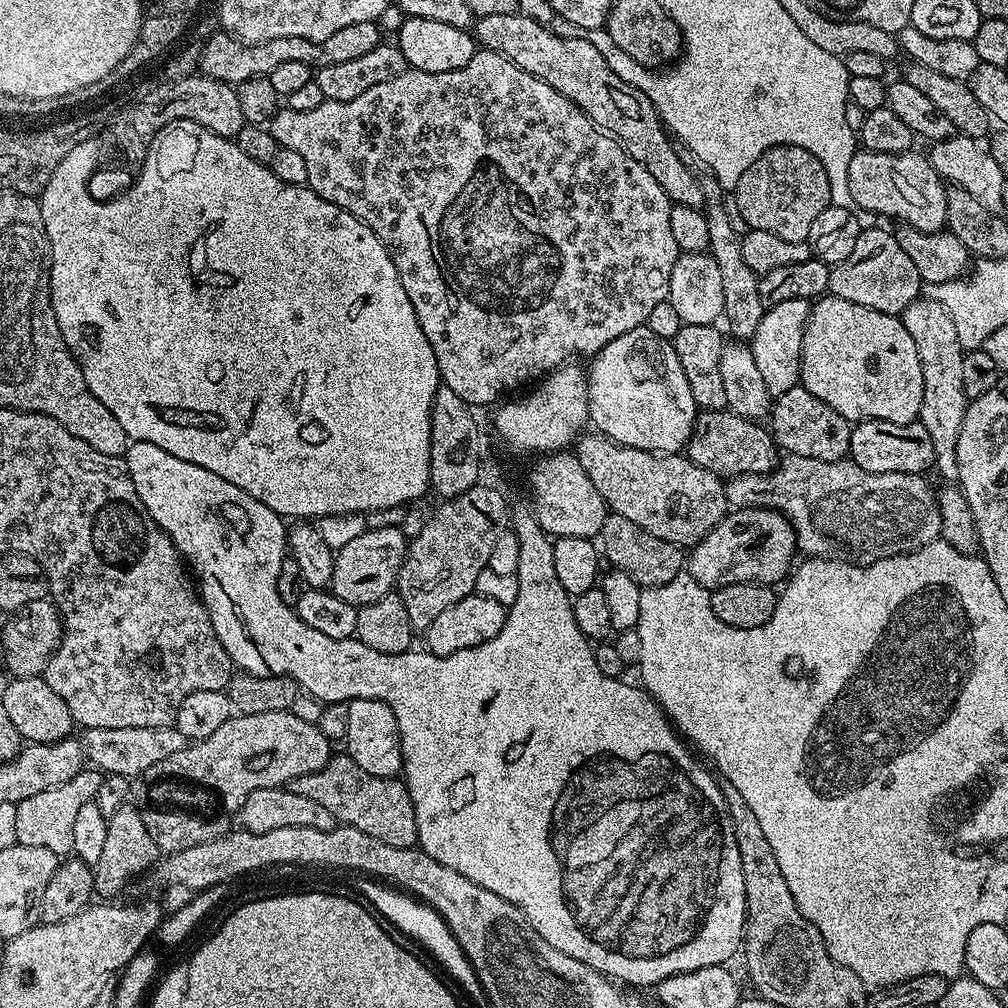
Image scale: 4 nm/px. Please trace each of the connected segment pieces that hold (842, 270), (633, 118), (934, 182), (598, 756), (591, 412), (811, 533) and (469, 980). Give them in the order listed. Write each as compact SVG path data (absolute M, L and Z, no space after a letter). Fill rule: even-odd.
M880 226L865 228L860 233L854 250L842 258L842 262L831 265L828 292L857 306L870 306L882 314L900 316L916 300L921 299L922 281L914 262L906 255L906 250L898 246L895 235Z
M517 10L510 14L479 17L474 24L474 39L481 49L502 54L522 70L534 74L534 78L554 86L558 94L570 98L570 102L581 108L592 123L600 127L600 131L616 139L634 162L646 166L646 170L654 174L654 182L662 186L673 204L703 209L701 177L692 176L683 158L676 153L677 145L670 139L650 98L622 82L622 78L610 70L606 58L602 58L602 50L598 50L594 42L580 34L559 36L552 30L549 25L539 24Z
M857 150L850 158L850 198L854 198L856 208L875 213L877 217L889 216L892 220L900 220L901 225L917 228L923 232L938 232L947 225L946 198L948 188L945 181L934 170L931 159L927 155L919 156L919 151L902 154L878 154Z
M138 440L129 443L126 453L126 463L128 465L130 478L134 482L134 490L138 490L138 498L142 498L142 506L146 506L150 518L154 518L156 525L172 539L174 546L180 551L181 557L186 561L187 567L191 569L193 573L196 571L197 574L200 575L200 584L198 580L200 599L203 600L206 610L210 614L210 622L214 626L214 634L218 634L218 642L222 642L226 654L230 654L232 663L237 669L247 669L249 667L248 656L252 656L256 652L257 658L268 667L265 669L267 669L271 675L290 677L295 684L300 685L301 689L308 694L316 694L316 691L328 692L332 688L332 648L336 648L336 688L344 695L343 699L345 701L357 700L358 698L385 700L390 706L390 710L394 710L394 718L398 722L400 749L402 750L402 758L404 759L402 779L405 786L408 788L410 802L414 802L414 818L418 822L418 847L421 852L430 854L430 858L434 858L434 862L442 862L442 866L450 866L450 870L458 870L458 874L462 874L466 878L470 878L470 882L474 882L478 886L482 886L486 890L498 894L498 898L506 898L506 902L518 906L522 910L522 914L526 914L530 926L534 926L534 930L538 930L538 934L542 934L542 938L546 938L546 942L550 942L550 946L554 946L554 950L562 950L562 954L566 954L570 958L578 958L578 962L586 962L586 966L590 966L595 972L601 972L602 975L619 982L621 985L648 984L648 986L654 986L660 982L662 978L670 978L679 972L702 970L702 966L724 964L728 962L728 959L730 959L735 952L737 955L744 938L746 886L742 878L742 858L738 858L738 846L734 842L734 830L730 826L728 807L724 801L724 789L719 783L716 785L717 777L713 775L711 771L708 773L707 770L688 753L689 745L685 743L681 733L677 731L672 721L668 719L664 709L652 699L649 692L645 692L643 687L637 686L635 683L633 683L634 685L627 684L627 679L624 678L618 680L606 678L606 674L602 674L602 670L598 670L598 662L596 661L596 653L593 645L590 643L588 637L582 634L582 630L578 630L578 622L574 622L574 610L572 609L573 597L569 596L566 590L562 590L562 582L558 582L558 573L554 571L553 537L542 530L542 526L538 522L536 515L532 512L531 507L524 506L524 508L516 508L513 512L511 509L510 512L510 531L520 540L520 545L518 546L518 570L515 574L518 578L518 598L507 609L504 617L504 625L497 636L490 638L490 642L482 642L482 646L474 646L470 650L458 650L458 654L446 654L445 656L436 656L433 652L427 650L421 650L421 652L409 650L402 654L378 654L378 650L370 650L370 646L366 646L361 640L355 638L350 640L337 640L334 644L334 641L330 638L326 638L326 634L321 634L319 630L314 630L310 626L306 626L306 622L302 622L302 618L298 618L298 614L293 605L282 602L282 598L278 594L278 570L282 566L282 562L286 559L286 524L280 515L274 510L270 510L270 506L262 506L262 502L250 498L250 494L238 490L238 486L233 486L232 483L226 482L226 478L218 478L218 474L210 474L210 470L202 470L202 466L194 466L194 462L182 462L182 458L174 458L174 454L166 454L166 450L162 450L162 446L154 446L154 442L142 442ZM240 636L245 636L248 640L244 640L240 644Z
M647 326L635 328L607 344L591 357L592 365L586 368L588 386L588 418L599 435L608 437L615 444L637 448L643 452L676 454L687 445L692 427L698 415L694 394L690 394L690 382L682 374L682 362L678 362L676 348L671 340L658 338Z
M785 455L771 472L763 472L762 474L742 474L741 476L727 477L724 486L724 493L726 494L729 505L731 505L733 509L773 508L776 512L782 513L782 515L784 515L784 517L786 517L792 524L792 529L796 535L797 549L799 549L805 557L846 560L865 565L873 564L875 560L885 560L891 556L900 556L904 552L917 552L917 550L922 546L926 546L930 542L941 539L940 502L934 488L932 492L931 486L928 485L924 479L925 477L923 475L913 474L911 472L887 472L886 474L874 474L870 470L862 470L862 466L858 466L853 462L853 460L851 460L851 458L835 460L834 462L822 462L818 458L802 458L801 456Z
M372 878L365 879L365 881L365 898L363 897L363 899L367 901L397 933L405 932L406 935L413 936L418 943L425 944L425 946L432 951L433 958L441 960L441 962L452 971L453 978L456 979L474 999L483 1001L485 999L484 987L480 985L480 979L476 977L476 971L472 969L472 963L464 957L464 951L461 950L460 943L452 937L452 931L448 929L448 925L444 923L444 919L442 919L433 908L428 907L427 904L421 902L419 899L413 898L411 895L405 894L403 891L397 890L395 887L385 886L383 883L377 882Z

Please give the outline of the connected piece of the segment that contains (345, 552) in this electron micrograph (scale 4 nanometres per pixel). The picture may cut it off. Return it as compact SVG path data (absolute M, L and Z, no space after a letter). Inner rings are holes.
M372 526L334 552L334 574L331 592L342 602L357 606L378 602L378 598L389 595L396 587L396 575L408 550L408 540L396 526Z

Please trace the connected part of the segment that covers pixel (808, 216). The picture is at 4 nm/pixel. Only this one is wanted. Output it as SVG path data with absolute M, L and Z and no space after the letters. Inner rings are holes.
M789 144L764 151L742 174L732 195L749 228L767 230L786 242L806 242L815 219L832 201L830 182L821 160L808 150Z

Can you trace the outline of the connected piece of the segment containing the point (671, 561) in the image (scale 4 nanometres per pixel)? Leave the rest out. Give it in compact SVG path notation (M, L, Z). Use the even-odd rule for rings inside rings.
M610 514L606 522L602 522L602 530L598 537L598 548L603 559L608 560L613 569L630 574L634 582L640 584L641 589L662 586L670 582L670 578L681 575L686 568L686 556L677 544L666 542L662 538L654 538L642 530L642 526L634 526L630 518L622 518Z

